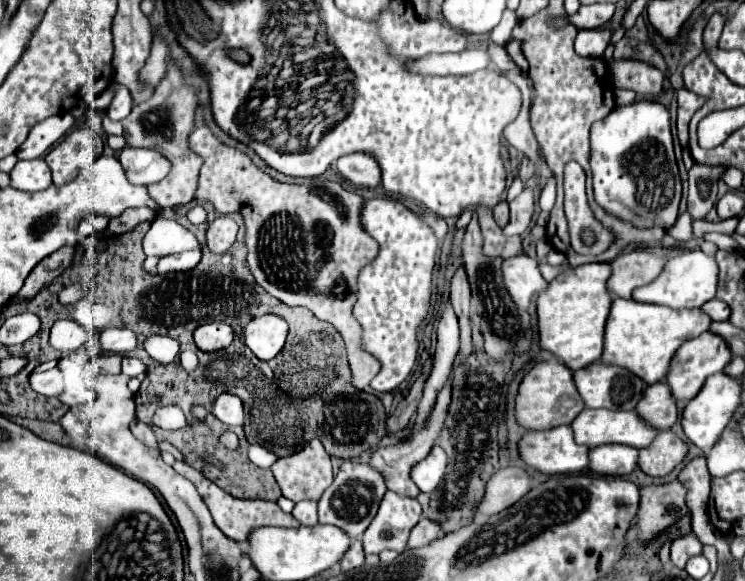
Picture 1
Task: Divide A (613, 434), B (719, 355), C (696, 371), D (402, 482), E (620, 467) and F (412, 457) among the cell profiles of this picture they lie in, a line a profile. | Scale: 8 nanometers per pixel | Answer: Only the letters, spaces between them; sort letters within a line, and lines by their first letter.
A
B C
D F
E

